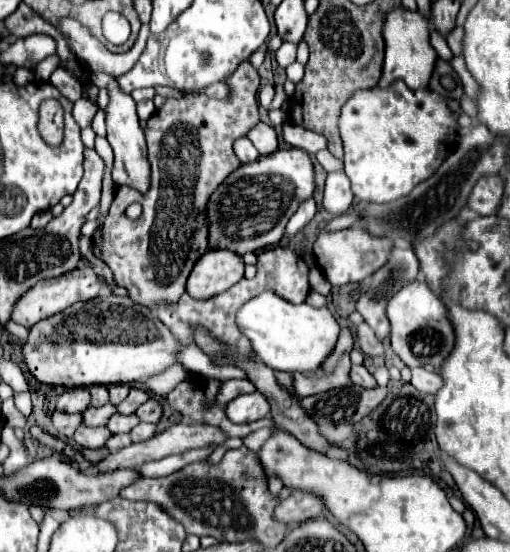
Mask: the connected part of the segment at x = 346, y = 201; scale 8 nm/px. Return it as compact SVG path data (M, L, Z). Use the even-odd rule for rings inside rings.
M343 171L329 173L327 183L325 183L323 207L333 217L339 217L353 207L353 193L351 193L351 187L349 187L349 179Z

